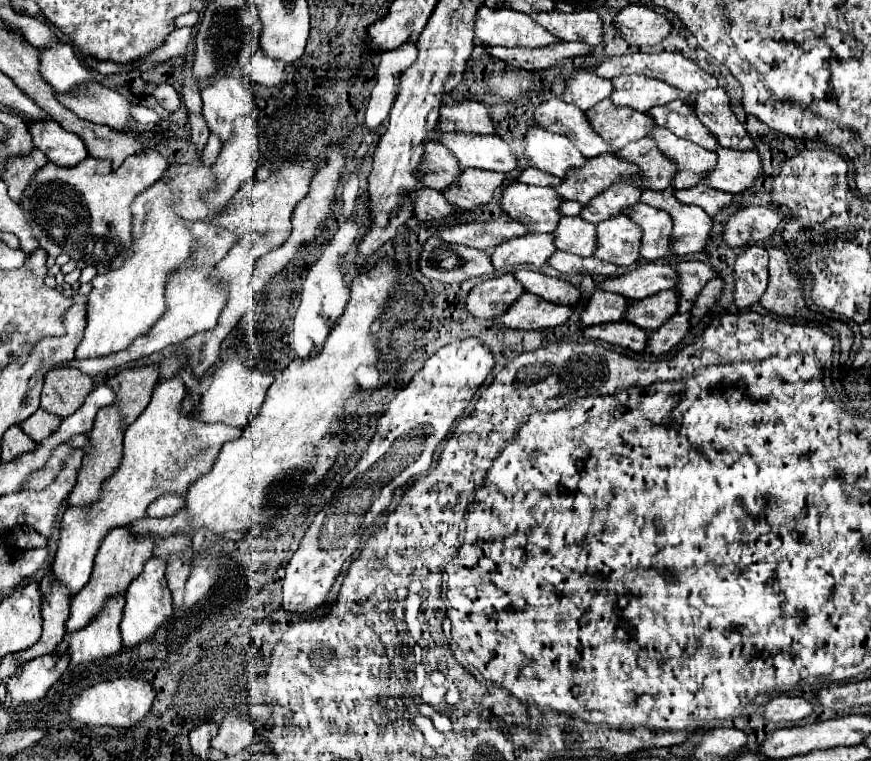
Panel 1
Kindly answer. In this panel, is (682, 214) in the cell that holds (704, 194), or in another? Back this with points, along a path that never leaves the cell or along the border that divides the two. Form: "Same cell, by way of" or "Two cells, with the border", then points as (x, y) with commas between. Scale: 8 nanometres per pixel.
Two cells, with the border (678, 190), (675, 191), (674, 196), (679, 201), (698, 205), (698, 208), (701, 208), (707, 215), (713, 218)

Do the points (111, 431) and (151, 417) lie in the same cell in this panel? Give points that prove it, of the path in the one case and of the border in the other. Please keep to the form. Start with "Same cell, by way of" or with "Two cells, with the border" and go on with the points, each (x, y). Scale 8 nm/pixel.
Two cells, with the border (89, 508), (101, 498), (103, 483), (117, 472), (123, 460), (125, 431), (147, 408), (147, 405), (151, 402), (155, 385), (160, 380)

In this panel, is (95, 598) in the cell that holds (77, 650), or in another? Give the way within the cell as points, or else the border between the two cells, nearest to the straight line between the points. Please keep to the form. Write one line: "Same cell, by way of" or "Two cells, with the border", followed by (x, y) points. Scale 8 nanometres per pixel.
Two cells, with the border (66, 632), (76, 633), (81, 629), (85, 629), (89, 623), (93, 622), (97, 615), (104, 611), (105, 605), (112, 598), (125, 596)

